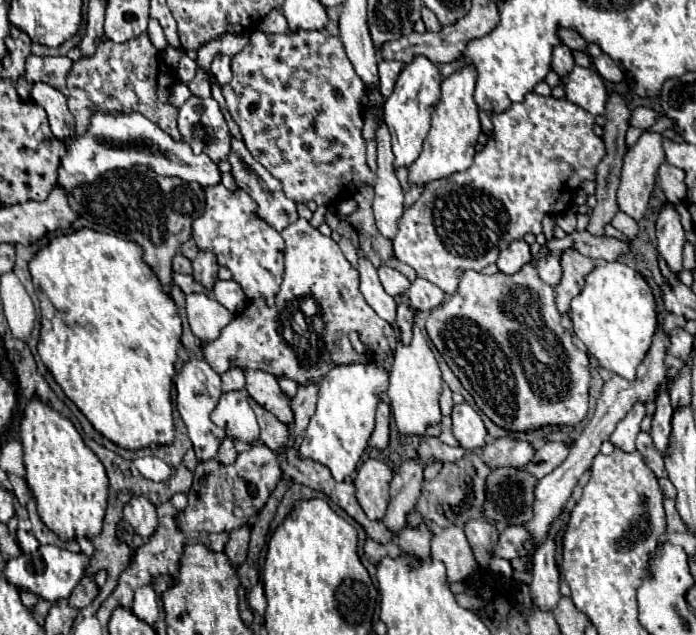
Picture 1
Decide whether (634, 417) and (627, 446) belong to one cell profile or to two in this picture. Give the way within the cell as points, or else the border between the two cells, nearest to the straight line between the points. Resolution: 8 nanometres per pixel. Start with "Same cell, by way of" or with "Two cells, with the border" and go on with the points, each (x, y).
Same cell, by way of (633, 432)

